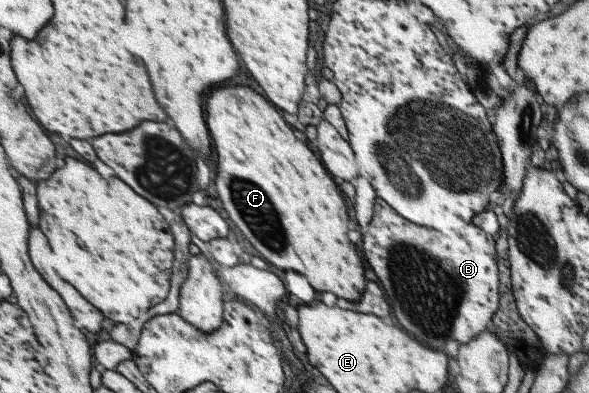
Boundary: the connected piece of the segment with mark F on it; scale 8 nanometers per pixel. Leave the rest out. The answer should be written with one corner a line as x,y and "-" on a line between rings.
252,87
216,91
208,101
208,121
220,157
220,175
216,185
224,201
223,207
238,227
242,225
245,237
264,253
270,263
310,277
318,291
332,291
348,301
358,301
366,289
366,279
358,249
348,239
348,203
340,185
314,149
296,135
280,109

